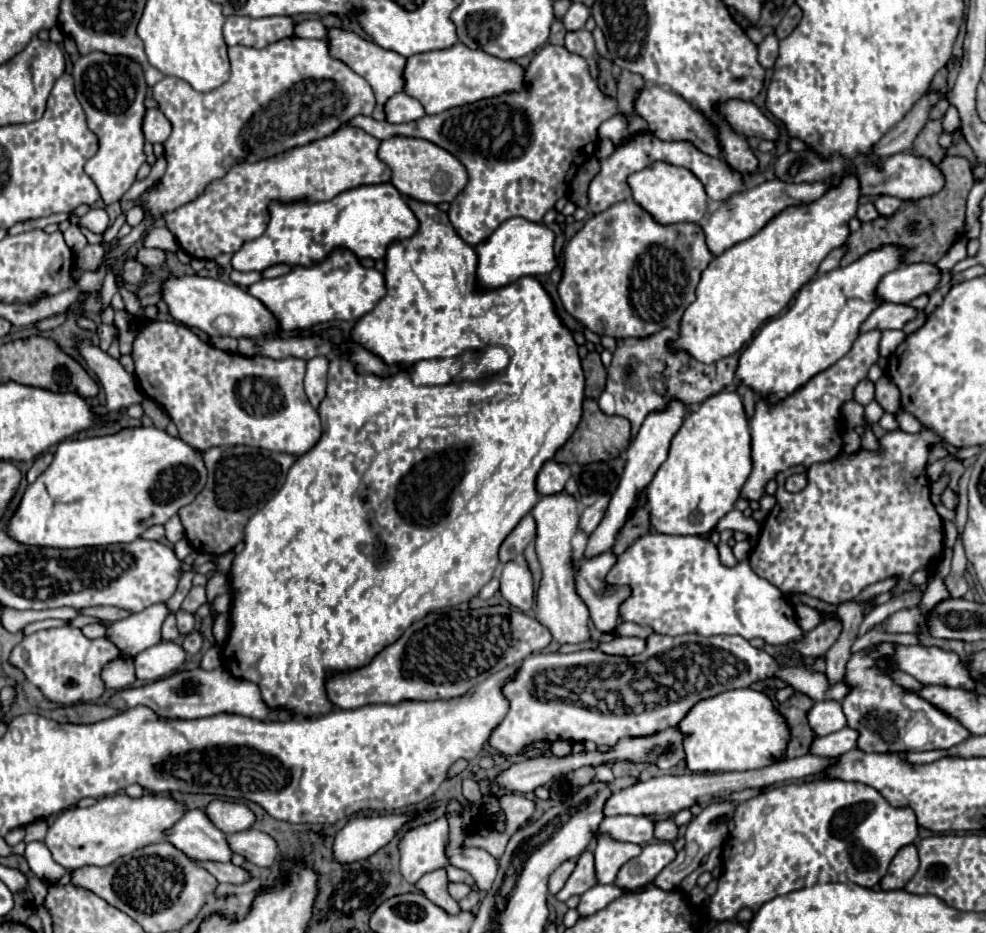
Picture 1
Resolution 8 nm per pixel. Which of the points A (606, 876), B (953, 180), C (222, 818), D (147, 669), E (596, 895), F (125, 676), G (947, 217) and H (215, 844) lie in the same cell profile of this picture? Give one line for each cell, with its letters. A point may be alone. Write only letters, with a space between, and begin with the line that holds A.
A
B G
C
D
E
F
H

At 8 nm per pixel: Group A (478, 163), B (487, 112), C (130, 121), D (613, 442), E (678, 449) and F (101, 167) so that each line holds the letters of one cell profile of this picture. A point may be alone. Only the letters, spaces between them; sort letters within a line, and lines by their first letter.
A B
C F
D
E

